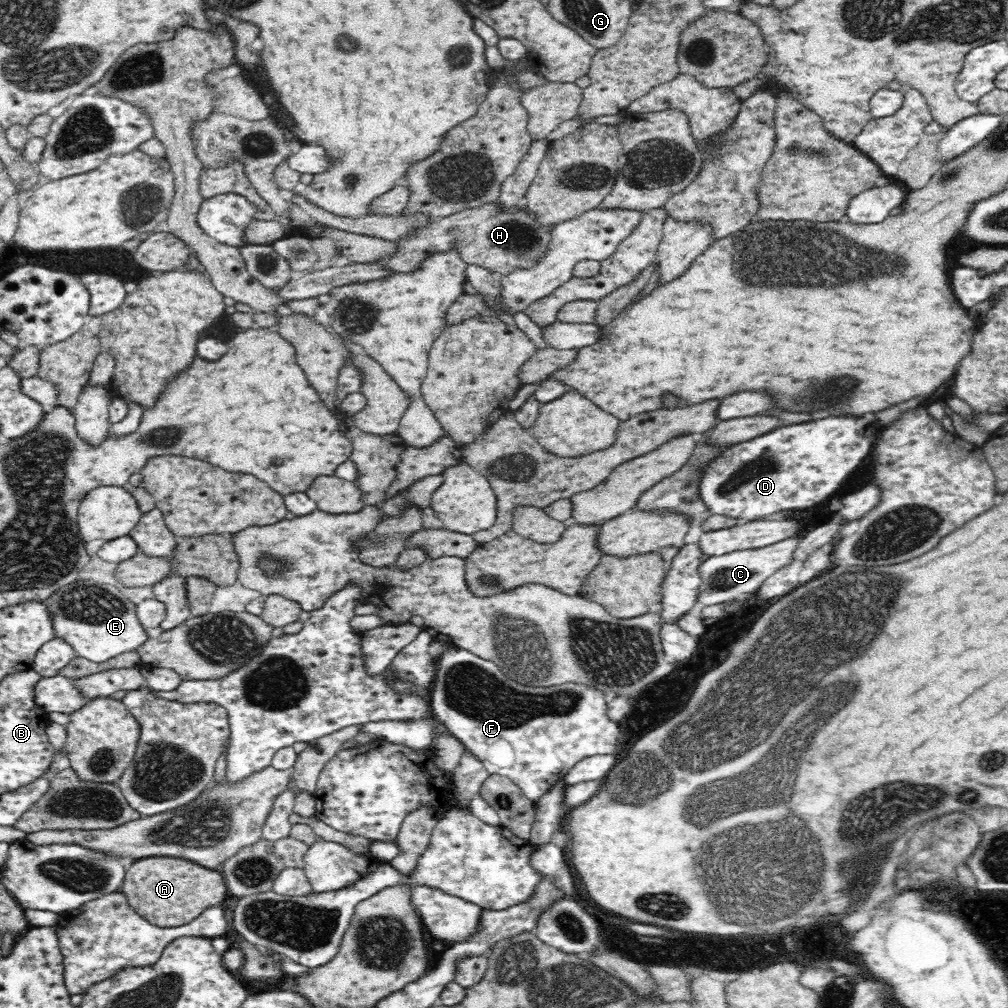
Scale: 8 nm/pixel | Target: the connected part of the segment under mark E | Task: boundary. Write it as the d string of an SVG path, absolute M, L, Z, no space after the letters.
M80 582L67 584L53 592L44 605L56 637L70 645L76 656L90 662L103 663L115 656L136 651L149 637L136 616L136 606L130 600L121 602L97 586Z

